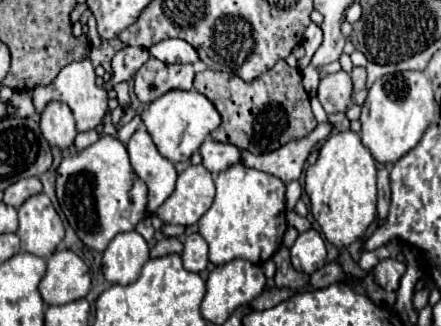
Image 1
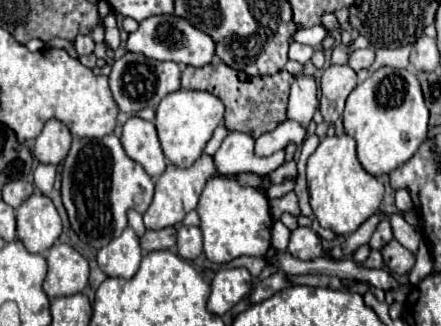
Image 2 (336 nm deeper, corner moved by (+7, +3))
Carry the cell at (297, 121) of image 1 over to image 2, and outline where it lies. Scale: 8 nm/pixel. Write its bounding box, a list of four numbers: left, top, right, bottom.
[181,59,293,139]

